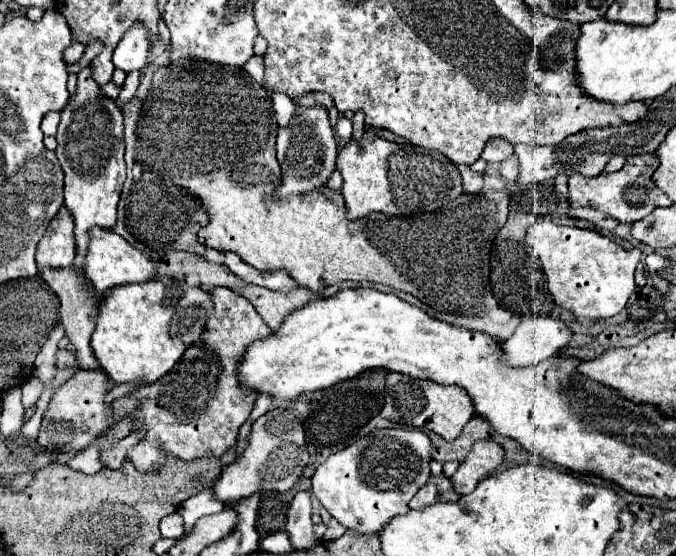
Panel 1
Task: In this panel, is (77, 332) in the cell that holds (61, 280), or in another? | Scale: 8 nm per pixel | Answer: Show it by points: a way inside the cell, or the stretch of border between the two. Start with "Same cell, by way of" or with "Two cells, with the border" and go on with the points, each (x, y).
Same cell, by way of (68, 306)

